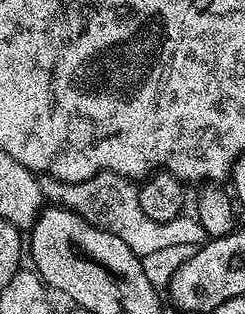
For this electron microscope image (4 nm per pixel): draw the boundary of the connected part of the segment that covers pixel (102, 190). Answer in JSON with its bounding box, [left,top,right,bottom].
[36,171,205,258]

